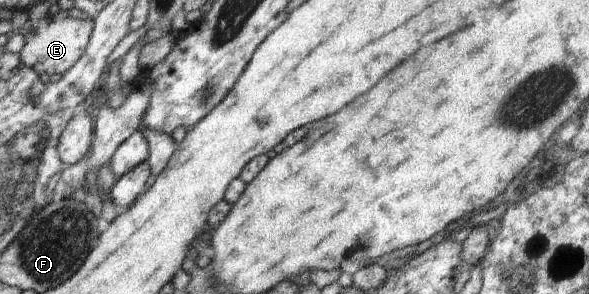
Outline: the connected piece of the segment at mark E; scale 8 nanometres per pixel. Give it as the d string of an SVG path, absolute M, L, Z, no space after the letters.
M46 17L32 22L32 28L24 34L25 44L18 53L22 65L32 68L36 74L64 74L80 60L86 52L94 21L67 17L63 20L51 20Z

